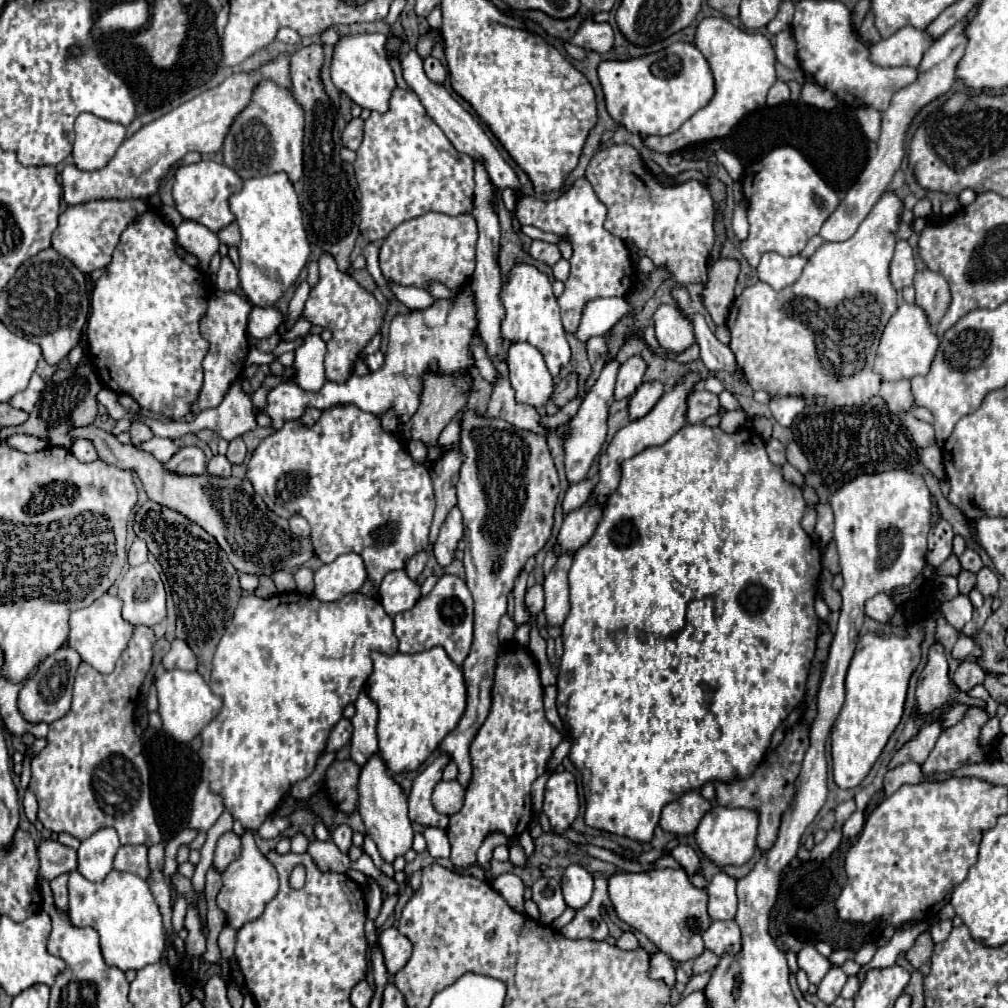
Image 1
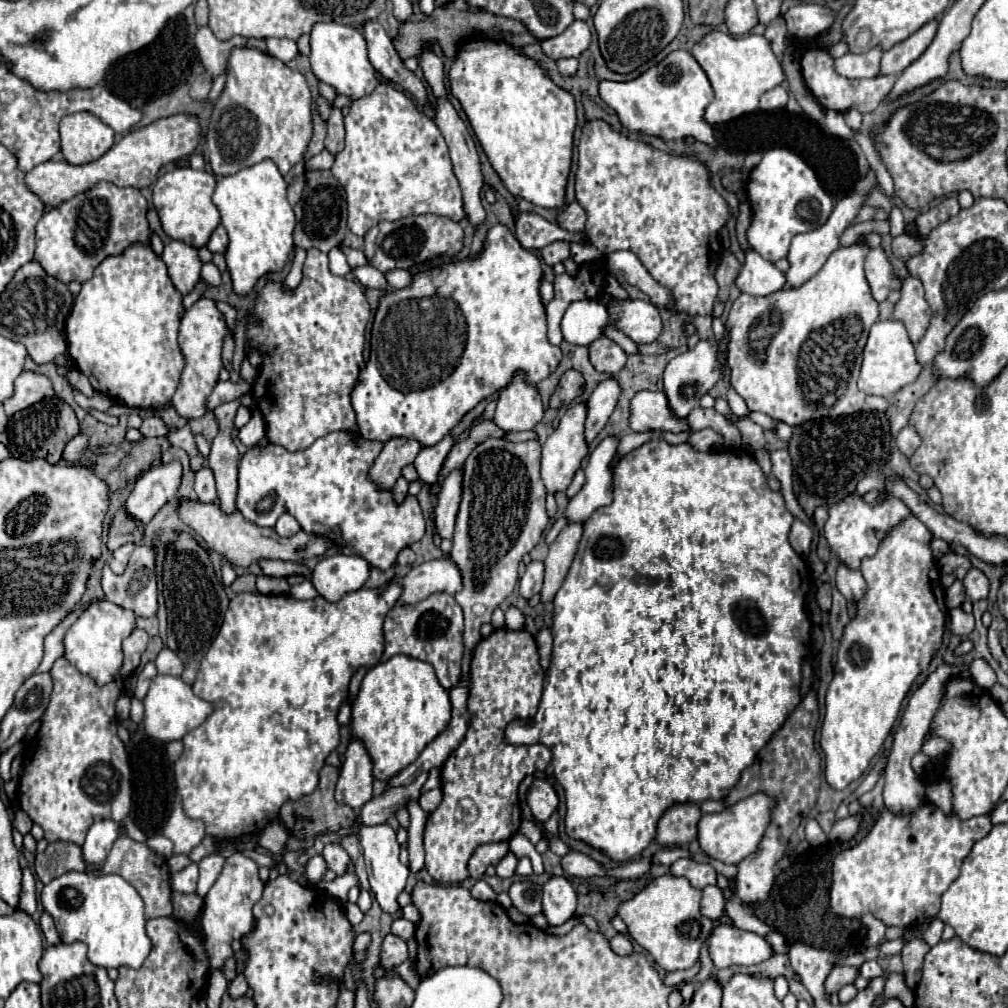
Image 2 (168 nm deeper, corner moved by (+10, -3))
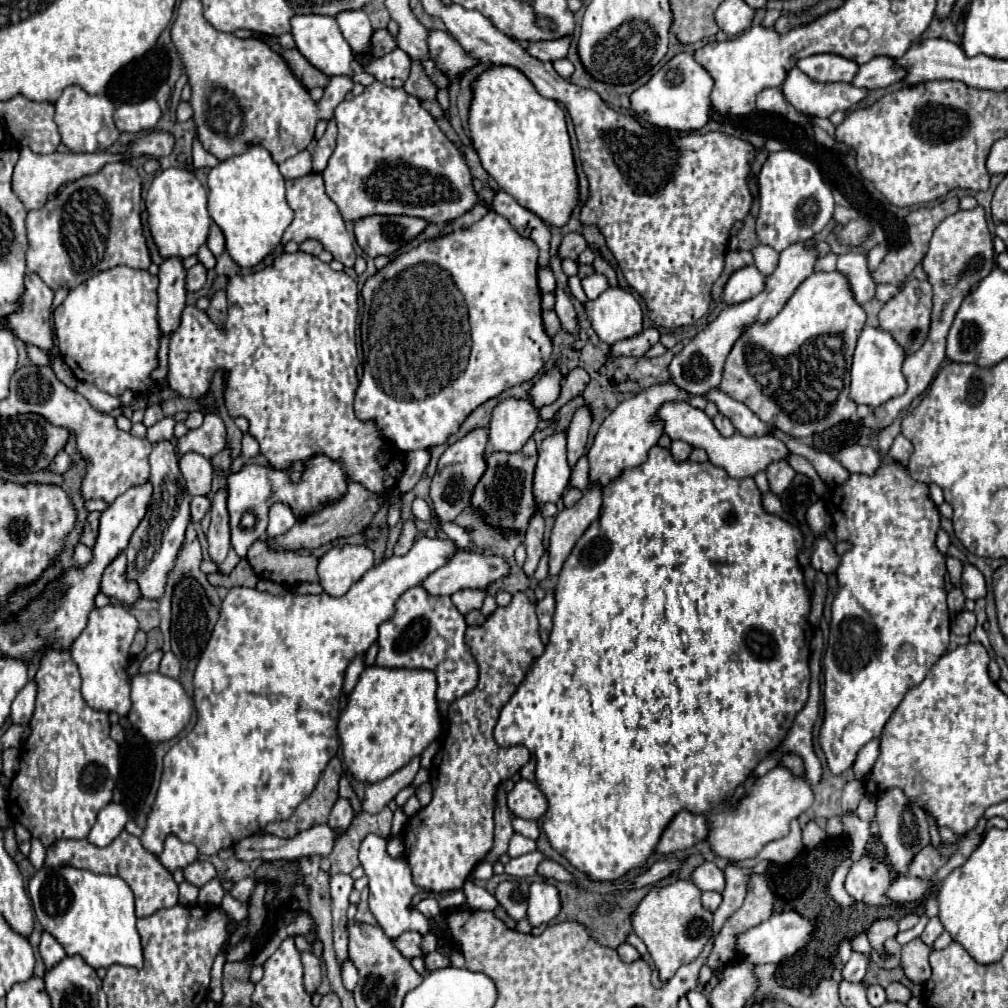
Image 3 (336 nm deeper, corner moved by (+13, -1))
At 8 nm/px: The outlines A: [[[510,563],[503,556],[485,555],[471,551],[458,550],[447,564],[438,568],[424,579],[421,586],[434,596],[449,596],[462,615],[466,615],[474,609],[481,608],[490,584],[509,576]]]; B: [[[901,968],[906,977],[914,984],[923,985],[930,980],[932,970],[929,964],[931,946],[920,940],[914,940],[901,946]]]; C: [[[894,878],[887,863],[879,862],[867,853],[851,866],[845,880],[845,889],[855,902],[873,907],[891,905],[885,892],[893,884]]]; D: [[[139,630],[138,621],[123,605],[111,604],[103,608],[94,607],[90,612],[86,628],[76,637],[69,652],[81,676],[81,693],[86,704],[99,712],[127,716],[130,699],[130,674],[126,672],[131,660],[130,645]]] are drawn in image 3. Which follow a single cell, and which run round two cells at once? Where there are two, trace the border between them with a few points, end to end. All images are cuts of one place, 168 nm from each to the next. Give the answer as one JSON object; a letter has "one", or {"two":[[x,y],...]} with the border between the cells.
{"A":{"two":[[486,590],[458,589],[451,596]]},"B":"one","C":"one","D":"one"}

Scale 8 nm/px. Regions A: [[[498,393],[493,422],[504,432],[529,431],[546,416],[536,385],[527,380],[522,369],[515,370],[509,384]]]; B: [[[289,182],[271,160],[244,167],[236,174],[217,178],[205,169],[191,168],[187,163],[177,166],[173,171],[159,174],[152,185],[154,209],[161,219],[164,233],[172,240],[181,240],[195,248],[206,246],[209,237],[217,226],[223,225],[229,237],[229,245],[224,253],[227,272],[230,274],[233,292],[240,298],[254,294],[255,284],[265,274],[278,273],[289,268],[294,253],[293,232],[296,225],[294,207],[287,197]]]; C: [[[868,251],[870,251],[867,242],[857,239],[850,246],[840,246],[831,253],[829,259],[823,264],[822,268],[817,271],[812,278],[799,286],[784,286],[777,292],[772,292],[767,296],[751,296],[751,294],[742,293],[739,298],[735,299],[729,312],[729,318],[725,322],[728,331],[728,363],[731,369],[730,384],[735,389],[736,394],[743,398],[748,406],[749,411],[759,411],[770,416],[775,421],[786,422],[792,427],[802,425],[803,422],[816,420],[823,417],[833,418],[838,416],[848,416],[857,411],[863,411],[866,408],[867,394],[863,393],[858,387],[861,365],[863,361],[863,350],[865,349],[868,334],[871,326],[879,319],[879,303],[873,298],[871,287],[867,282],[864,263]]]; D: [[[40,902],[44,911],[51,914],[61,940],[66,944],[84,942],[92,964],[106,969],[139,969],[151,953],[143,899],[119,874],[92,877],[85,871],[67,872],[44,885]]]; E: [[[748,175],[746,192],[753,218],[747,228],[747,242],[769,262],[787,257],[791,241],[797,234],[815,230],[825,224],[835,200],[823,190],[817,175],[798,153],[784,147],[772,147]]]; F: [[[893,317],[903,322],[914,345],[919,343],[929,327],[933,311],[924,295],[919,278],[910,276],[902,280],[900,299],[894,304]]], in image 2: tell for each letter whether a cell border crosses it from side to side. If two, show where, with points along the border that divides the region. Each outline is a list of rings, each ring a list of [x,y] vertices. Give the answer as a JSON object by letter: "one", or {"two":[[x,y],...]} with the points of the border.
{"A":"one","B":{"two":[[217,178],[211,201],[218,212],[220,224]]},"C":"one","D":"one","E":"one","F":"one"}

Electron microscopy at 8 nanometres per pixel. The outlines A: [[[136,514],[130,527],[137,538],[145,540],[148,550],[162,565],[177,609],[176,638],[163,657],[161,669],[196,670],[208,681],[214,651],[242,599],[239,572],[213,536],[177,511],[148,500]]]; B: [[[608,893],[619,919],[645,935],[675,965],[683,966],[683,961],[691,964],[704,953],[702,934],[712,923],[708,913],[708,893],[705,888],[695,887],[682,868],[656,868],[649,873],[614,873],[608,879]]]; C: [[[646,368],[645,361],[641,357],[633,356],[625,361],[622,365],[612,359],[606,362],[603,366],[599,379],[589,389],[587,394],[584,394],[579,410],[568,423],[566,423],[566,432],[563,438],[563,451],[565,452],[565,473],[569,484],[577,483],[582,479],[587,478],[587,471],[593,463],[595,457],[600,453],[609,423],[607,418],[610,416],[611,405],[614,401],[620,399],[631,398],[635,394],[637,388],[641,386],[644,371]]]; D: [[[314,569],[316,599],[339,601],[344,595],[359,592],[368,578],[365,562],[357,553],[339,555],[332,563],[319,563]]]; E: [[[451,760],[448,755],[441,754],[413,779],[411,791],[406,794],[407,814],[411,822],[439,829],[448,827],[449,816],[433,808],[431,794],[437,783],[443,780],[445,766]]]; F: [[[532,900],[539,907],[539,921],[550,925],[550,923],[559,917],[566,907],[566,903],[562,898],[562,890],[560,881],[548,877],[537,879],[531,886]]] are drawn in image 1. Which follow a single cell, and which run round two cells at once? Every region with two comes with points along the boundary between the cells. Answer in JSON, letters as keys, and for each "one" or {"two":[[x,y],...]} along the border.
{"A":{"two":[[176,638],[180,638],[191,649],[197,662],[196,669]]},"B":"one","C":{"two":[[620,365],[613,383],[612,392],[614,400]]},"D":"one","E":"one","F":"one"}

